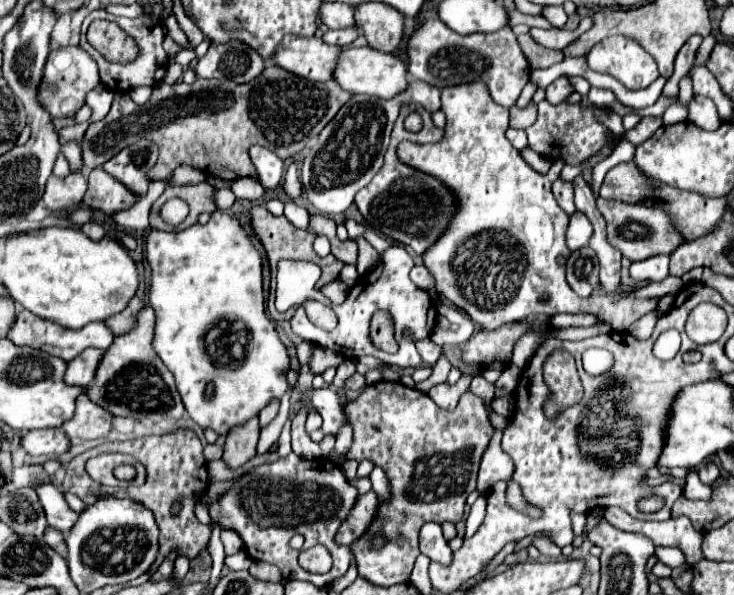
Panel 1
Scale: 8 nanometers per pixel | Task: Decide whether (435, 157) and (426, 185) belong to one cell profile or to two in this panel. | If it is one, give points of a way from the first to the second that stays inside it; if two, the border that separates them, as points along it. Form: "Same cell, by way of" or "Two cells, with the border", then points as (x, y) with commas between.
Two cells, with the border (453, 194), (449, 193), (449, 190), (445, 189), (445, 186), (441, 185), (441, 182), (437, 181), (433, 176), (421, 173), (419, 170), (404, 164)

